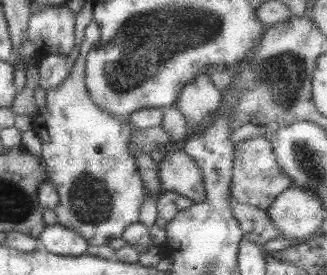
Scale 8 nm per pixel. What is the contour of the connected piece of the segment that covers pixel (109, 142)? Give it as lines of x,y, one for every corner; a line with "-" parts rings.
92,18
84,29
81,56
75,59
67,78
59,86
45,91
45,105
31,116
31,130
37,134
41,143
39,161
45,170
46,179
55,187
58,196
58,203
54,208
57,223
74,230
89,246
103,246
112,238
121,238
126,226
138,222
138,208
145,198
145,188
137,173
133,155
127,151
131,126
126,120
95,106
85,89
85,57
98,41
99,27

